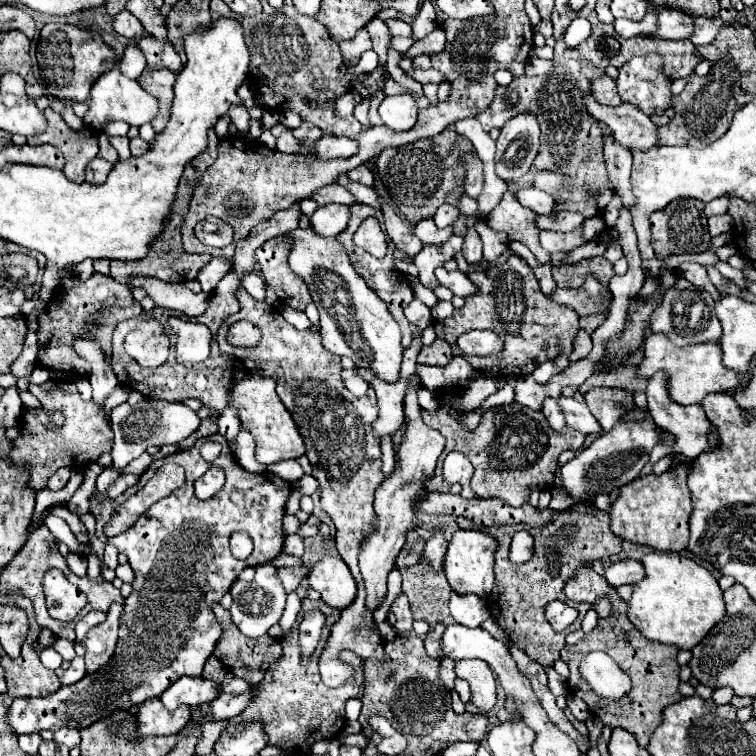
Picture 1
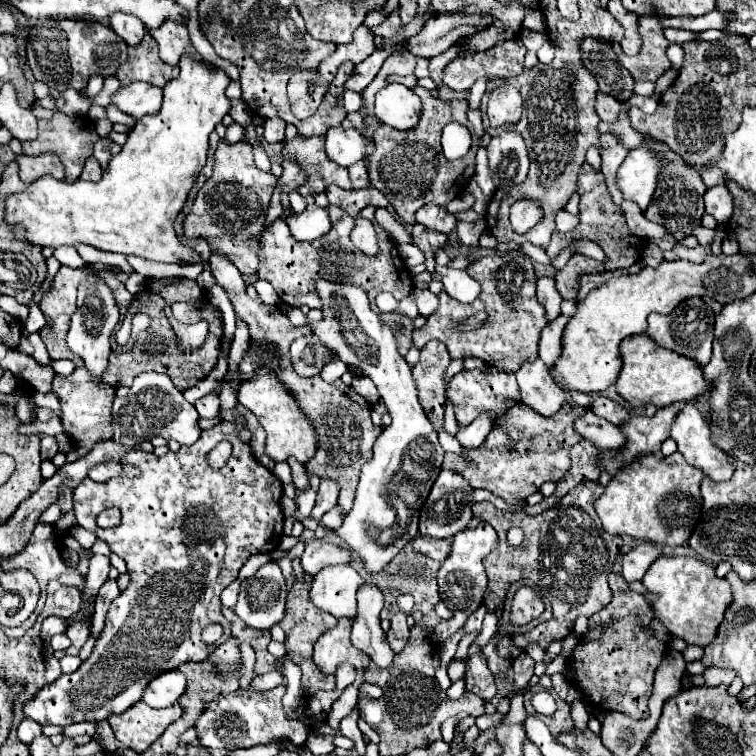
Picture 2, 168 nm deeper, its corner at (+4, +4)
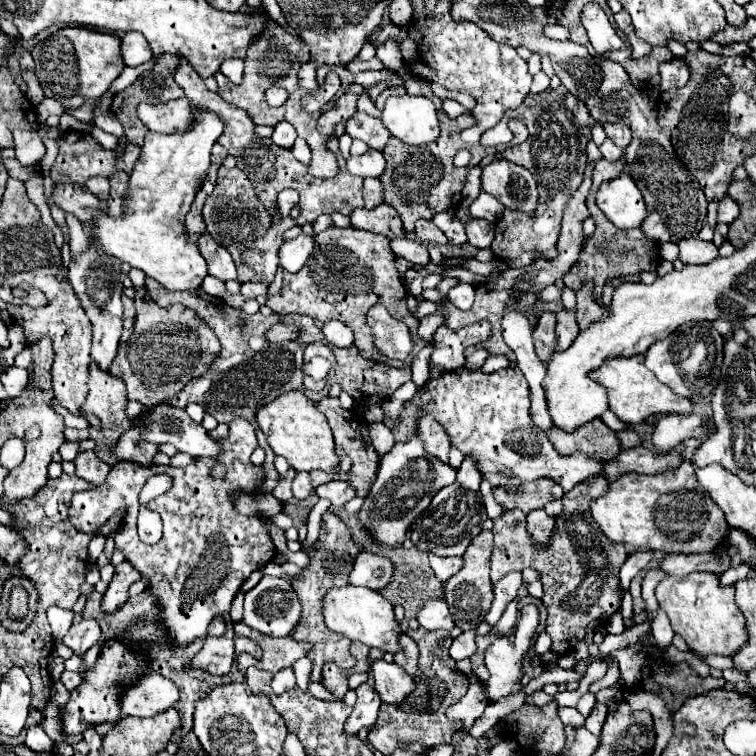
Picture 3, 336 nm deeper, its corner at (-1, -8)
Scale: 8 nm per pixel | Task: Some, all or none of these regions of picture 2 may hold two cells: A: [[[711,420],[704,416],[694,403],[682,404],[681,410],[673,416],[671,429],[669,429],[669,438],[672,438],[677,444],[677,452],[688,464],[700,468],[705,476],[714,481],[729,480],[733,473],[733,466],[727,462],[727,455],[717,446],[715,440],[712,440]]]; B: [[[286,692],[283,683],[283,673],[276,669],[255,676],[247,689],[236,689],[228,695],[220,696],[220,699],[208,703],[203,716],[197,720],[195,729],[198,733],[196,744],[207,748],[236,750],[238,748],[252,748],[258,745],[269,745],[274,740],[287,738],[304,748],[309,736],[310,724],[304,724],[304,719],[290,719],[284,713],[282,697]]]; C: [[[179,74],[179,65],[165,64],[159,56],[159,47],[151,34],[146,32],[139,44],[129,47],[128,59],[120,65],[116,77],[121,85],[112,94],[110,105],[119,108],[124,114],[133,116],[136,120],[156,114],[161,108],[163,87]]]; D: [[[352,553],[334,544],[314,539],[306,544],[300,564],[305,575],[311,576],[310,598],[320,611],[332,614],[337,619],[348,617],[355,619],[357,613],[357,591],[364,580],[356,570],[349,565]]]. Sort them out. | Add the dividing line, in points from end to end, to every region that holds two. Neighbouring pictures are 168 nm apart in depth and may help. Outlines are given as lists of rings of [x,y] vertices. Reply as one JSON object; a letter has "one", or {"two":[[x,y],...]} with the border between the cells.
{"A":"one","B":{"two":[[282,683],[267,691],[246,690]]},"C":{"two":[[120,85],[140,80],[162,87]]},"D":{"two":[[348,564],[326,565],[311,577]]}}

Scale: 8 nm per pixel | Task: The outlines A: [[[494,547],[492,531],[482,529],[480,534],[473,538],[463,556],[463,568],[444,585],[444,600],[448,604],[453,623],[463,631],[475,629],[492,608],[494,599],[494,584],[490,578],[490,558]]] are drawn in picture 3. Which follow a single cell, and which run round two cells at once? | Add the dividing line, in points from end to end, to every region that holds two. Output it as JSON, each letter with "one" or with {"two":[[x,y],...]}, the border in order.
{"A":"one"}

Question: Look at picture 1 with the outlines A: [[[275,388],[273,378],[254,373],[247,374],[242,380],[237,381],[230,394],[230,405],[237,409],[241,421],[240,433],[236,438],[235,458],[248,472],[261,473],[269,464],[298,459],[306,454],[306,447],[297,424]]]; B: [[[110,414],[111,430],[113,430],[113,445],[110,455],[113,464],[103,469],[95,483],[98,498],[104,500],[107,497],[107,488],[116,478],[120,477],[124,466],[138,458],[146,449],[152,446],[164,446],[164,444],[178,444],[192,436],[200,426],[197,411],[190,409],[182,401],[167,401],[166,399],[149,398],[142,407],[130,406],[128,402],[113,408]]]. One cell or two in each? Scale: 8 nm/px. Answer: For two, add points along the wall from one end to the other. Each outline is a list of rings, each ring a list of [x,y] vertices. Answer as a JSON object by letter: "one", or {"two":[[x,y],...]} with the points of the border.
{"A":{"two":[[241,429],[246,429],[252,436],[255,442],[255,457],[266,465]]},"B":"one"}

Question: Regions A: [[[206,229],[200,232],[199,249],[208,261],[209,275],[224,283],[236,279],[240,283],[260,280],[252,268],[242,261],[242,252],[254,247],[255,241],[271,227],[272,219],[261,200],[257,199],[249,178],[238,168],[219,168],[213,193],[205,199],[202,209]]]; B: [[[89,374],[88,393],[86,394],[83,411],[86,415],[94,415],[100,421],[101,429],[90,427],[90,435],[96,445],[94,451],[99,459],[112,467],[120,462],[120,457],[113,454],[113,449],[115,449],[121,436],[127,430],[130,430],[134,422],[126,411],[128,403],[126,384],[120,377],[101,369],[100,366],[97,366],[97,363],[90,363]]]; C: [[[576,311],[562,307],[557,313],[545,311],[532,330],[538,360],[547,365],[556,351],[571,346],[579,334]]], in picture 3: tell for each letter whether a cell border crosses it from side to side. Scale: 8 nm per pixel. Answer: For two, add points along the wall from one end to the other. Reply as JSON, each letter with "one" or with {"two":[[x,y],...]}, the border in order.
{"A":{"two":[[206,228],[228,251],[236,270],[236,278]]},"B":"one","C":{"two":[[556,313],[555,332],[556,350]]}}

